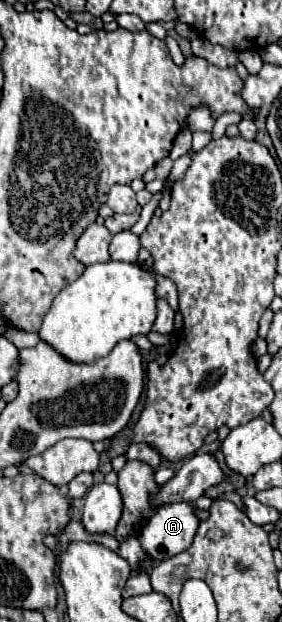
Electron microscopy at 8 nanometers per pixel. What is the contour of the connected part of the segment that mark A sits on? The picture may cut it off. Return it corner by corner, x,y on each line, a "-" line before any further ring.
189,502
161,506
139,534
143,550
153,560
167,560
187,550
199,528
195,510

